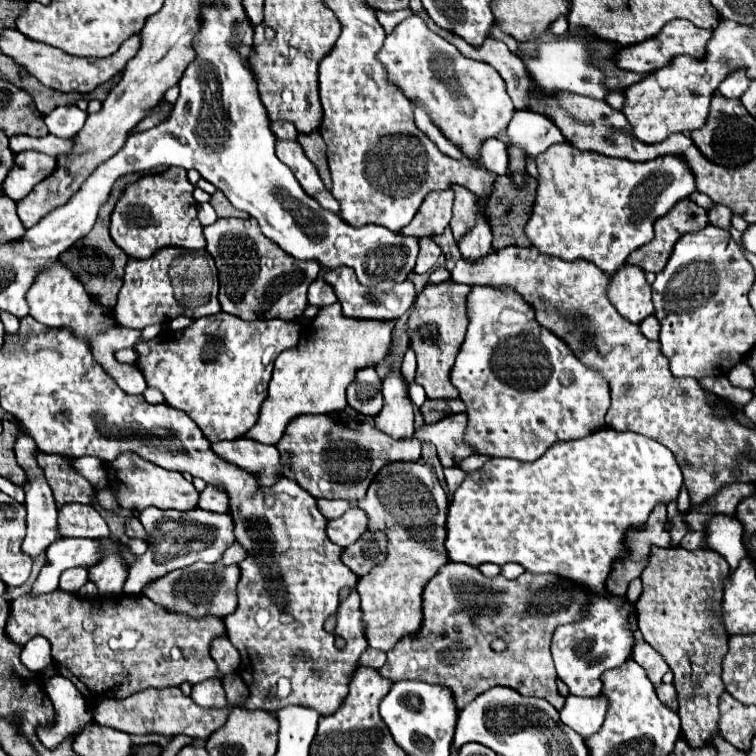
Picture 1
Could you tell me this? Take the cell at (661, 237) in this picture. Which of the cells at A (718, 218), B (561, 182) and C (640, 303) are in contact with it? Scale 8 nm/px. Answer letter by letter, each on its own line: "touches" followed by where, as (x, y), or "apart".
A: touches (707, 217)
B: touches (653, 229)
C: touches (636, 266)

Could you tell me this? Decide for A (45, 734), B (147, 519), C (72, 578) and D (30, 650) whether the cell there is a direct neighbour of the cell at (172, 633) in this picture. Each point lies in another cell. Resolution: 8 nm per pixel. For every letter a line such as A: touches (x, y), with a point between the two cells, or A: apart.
A: touches (80, 692)
B: touches (131, 594)
C: touches (66, 591)
D: touches (46, 640)

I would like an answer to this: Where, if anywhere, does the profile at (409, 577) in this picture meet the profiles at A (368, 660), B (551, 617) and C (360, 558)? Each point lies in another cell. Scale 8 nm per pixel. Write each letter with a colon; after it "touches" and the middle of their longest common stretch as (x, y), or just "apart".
A: touches (377, 649)
B: touches (420, 608)
C: touches (387, 550)

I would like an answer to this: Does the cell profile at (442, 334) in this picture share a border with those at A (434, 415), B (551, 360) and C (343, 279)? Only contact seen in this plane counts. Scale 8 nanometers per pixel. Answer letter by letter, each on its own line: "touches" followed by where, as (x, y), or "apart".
A: touches (442, 398)
B: touches (460, 345)
C: touches (413, 302)

